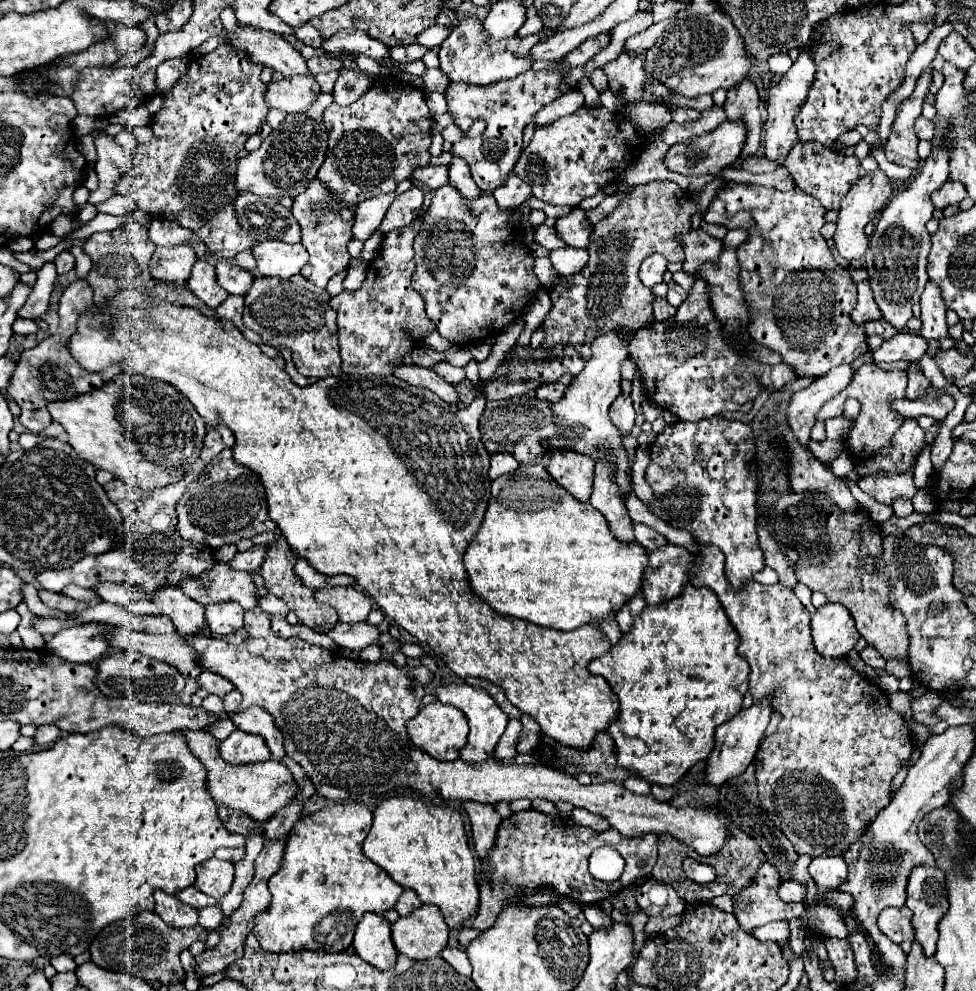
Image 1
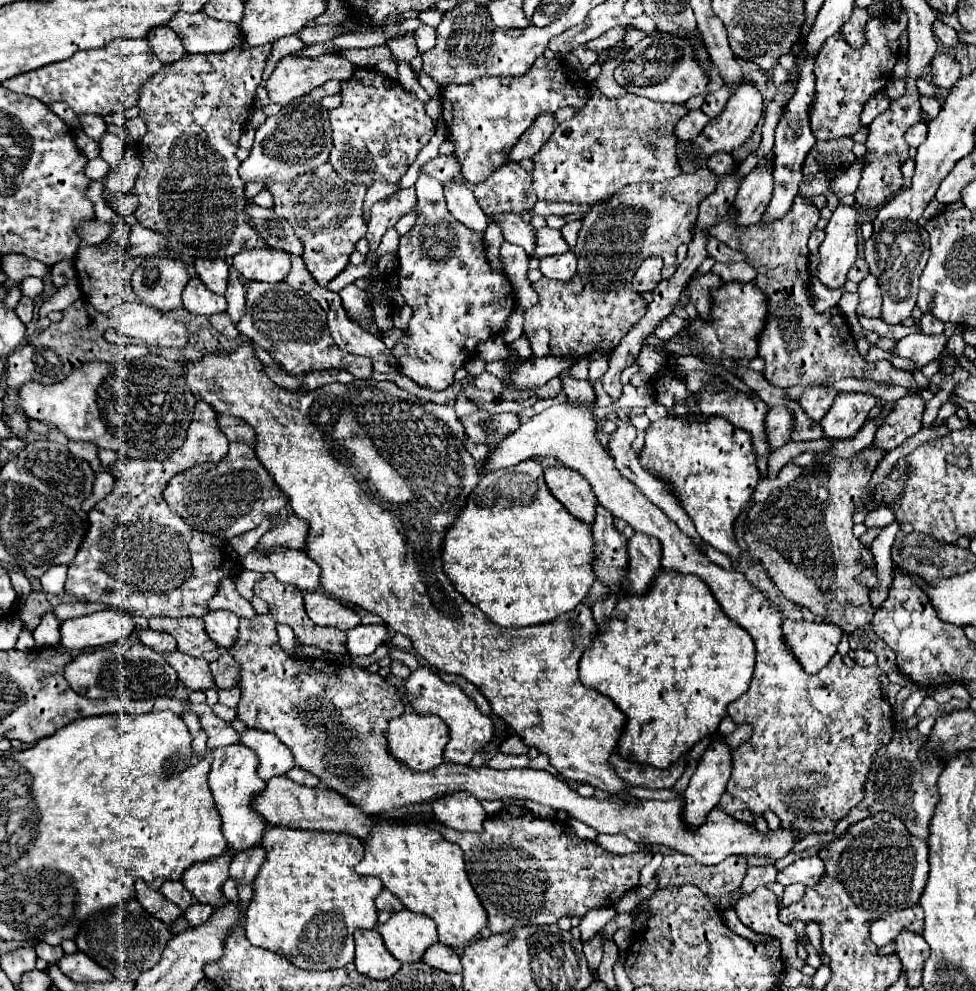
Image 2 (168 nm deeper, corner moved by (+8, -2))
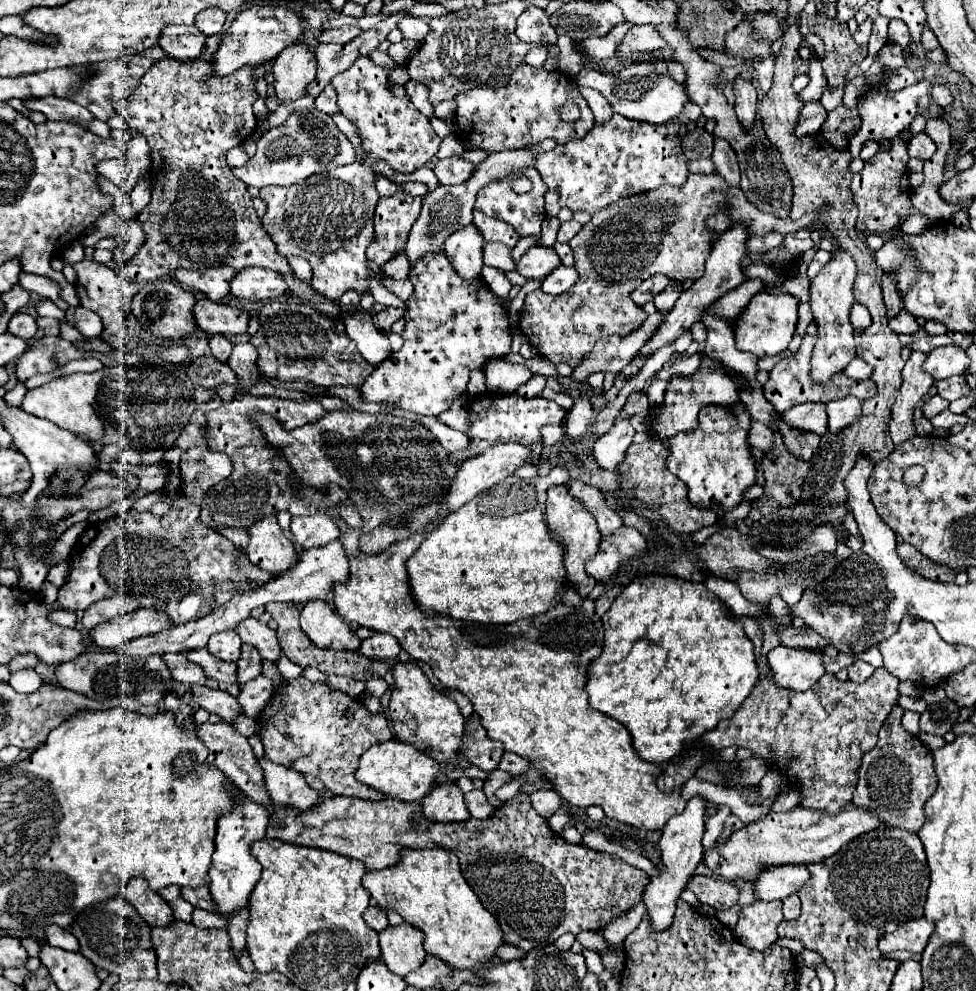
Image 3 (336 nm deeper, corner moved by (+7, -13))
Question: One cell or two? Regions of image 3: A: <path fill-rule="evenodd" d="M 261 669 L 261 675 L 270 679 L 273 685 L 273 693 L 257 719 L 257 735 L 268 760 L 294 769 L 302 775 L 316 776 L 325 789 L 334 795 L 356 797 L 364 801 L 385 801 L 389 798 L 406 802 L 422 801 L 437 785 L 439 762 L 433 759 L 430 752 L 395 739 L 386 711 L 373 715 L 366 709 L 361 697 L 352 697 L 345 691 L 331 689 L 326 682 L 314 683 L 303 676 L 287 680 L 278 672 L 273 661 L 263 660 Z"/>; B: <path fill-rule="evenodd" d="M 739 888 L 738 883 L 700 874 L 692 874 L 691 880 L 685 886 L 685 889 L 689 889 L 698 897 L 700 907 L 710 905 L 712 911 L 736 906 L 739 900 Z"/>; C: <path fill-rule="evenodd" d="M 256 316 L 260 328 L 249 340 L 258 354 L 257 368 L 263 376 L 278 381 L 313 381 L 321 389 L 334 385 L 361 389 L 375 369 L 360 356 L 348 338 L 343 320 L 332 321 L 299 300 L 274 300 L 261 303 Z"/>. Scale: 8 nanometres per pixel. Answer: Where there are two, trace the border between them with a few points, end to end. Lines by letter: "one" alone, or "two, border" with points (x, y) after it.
A: two, border (394, 738), (375, 742), (359, 758), (354, 773), (360, 782), (383, 792), (389, 797)
B: one
C: one

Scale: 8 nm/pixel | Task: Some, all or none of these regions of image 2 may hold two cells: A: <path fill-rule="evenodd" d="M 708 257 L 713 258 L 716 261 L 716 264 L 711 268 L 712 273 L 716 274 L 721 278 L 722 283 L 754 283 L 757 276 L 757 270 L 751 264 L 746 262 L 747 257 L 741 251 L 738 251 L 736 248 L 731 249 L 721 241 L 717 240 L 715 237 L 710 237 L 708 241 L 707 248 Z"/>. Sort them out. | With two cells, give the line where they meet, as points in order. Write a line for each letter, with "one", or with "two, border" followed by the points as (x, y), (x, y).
A: two, border (745, 261), (730, 261), (716, 262)

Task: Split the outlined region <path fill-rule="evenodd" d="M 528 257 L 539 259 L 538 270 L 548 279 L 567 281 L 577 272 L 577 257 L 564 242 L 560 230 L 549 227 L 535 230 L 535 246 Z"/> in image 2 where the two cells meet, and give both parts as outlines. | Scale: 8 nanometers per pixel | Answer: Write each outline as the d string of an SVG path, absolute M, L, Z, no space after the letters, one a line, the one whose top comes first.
M549 227L535 230L535 246L528 257L537 258L541 261L543 258L565 254L570 249L567 242L564 242L560 230L554 230Z
M572 249L565 254L546 257L540 261L540 267L543 277L556 281L567 281L573 278L577 272L578 261Z

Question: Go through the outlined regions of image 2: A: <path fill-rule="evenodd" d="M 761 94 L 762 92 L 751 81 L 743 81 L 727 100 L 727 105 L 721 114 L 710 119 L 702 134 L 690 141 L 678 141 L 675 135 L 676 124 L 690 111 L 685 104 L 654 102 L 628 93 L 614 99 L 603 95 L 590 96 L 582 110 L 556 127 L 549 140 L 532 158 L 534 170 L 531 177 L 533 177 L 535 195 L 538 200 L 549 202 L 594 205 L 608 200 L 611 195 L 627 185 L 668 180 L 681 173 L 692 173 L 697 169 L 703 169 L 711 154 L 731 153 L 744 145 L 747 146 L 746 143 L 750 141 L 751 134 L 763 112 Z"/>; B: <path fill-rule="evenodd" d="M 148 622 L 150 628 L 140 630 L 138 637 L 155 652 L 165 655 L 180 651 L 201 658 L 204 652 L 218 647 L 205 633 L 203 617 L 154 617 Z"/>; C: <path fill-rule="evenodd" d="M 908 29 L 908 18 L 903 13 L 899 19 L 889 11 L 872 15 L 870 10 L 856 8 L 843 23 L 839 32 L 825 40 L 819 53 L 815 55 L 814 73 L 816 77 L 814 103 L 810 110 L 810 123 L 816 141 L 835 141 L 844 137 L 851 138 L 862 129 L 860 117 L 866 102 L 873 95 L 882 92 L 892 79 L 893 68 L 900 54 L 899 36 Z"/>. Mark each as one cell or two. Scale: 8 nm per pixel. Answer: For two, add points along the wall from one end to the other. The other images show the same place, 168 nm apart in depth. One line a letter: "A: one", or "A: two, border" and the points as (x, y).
A: two, border (678, 141), (675, 150), (682, 172)
B: two, border (149, 628), (168, 633), (176, 641), (178, 650)
C: two, border (872, 15), (865, 25), (866, 41), (859, 48), (853, 48), (849, 45), (838, 32)

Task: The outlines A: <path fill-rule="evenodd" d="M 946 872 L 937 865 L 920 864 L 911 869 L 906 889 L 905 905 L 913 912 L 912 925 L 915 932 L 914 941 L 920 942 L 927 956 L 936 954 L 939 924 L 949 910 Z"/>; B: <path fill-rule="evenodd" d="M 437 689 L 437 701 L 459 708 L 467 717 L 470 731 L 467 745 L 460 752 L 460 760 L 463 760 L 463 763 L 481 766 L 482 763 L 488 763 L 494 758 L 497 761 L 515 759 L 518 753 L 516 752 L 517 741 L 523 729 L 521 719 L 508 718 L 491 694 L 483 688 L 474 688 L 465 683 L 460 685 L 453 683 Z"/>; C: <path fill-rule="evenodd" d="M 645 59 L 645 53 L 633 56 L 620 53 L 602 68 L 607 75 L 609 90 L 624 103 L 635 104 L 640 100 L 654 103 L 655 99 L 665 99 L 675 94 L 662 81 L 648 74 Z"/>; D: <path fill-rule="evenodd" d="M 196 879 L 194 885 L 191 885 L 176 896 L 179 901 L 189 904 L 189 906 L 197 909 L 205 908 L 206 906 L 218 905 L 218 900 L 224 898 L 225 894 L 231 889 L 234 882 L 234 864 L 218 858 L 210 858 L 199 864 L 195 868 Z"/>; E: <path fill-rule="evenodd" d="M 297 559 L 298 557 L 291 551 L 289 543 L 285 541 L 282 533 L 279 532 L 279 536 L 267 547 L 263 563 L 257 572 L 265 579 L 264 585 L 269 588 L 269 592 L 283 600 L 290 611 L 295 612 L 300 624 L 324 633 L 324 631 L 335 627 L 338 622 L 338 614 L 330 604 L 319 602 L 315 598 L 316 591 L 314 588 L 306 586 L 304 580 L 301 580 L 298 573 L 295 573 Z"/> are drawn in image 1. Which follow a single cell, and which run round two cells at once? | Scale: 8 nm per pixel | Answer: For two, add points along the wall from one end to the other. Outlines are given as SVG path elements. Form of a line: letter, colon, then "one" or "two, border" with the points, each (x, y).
A: one
B: two, border (509, 718), (505, 729), (496, 743), (495, 757)
C: one
D: two, border (193, 885), (211, 895), (217, 901)
E: one

